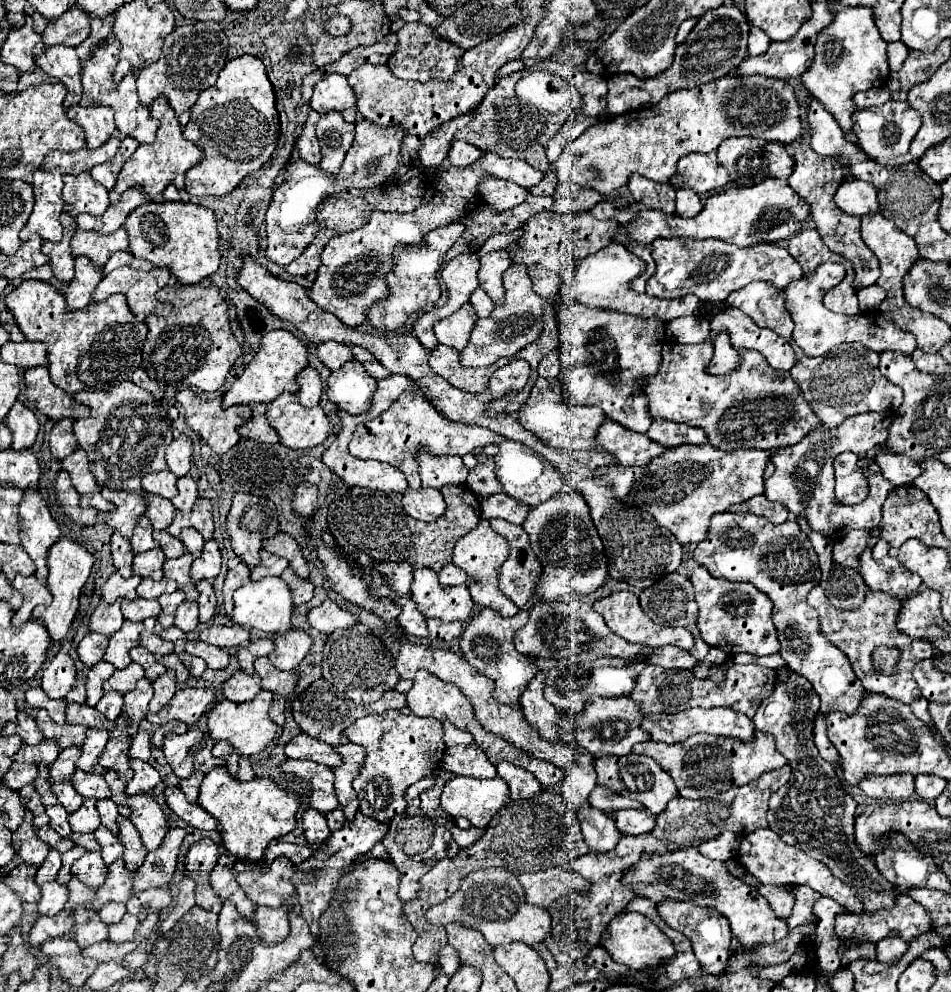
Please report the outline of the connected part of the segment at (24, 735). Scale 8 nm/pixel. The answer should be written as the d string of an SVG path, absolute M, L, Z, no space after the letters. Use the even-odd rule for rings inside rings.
M26 711L18 713L18 721L16 721L14 729L2 729L2 735L18 735L22 739L22 743L26 743L26 745L36 745L38 741L44 739L34 717Z

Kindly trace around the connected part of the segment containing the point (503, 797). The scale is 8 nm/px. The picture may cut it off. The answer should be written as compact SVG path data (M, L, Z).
M452 777L440 795L440 805L450 817L466 817L474 827L486 827L492 815L508 801L506 783L500 777L488 781Z

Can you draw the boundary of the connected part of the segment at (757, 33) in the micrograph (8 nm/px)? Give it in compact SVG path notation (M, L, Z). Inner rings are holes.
M750 27L750 37L748 37L748 53L750 55L762 55L770 47L770 39L762 29Z

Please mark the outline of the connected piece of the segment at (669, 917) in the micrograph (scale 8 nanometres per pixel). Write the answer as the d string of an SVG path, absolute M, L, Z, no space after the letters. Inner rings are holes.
M678 899L658 901L658 907L656 909L658 909L658 915L662 917L662 921L668 927L684 933L692 941L694 955L700 961L702 969L706 969L712 975L720 975L724 971L724 967L728 963L728 955L730 955L730 939L732 939L732 933L730 933L728 919L722 913L716 913L710 907L702 907L702 905L694 905L690 901L678 901Z

